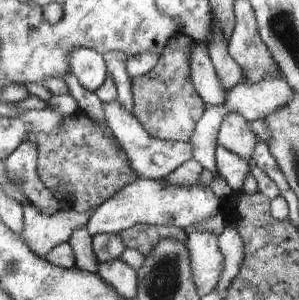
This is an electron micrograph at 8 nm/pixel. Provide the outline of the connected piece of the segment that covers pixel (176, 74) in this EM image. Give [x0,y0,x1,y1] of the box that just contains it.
[129,35,206,141]

